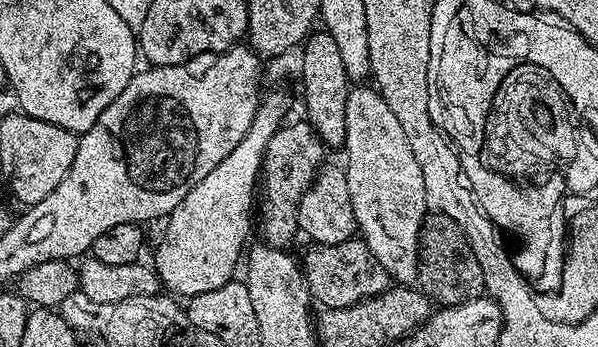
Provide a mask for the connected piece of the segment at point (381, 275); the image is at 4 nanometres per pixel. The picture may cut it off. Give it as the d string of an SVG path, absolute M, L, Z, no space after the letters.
M354 237L342 243L329 245L318 243L310 246L305 259L300 260L301 270L305 276L305 283L309 287L309 294L314 300L322 304L322 308L354 307L365 299L381 295L388 291L391 280L387 269L375 261L375 253L367 249L364 239Z

